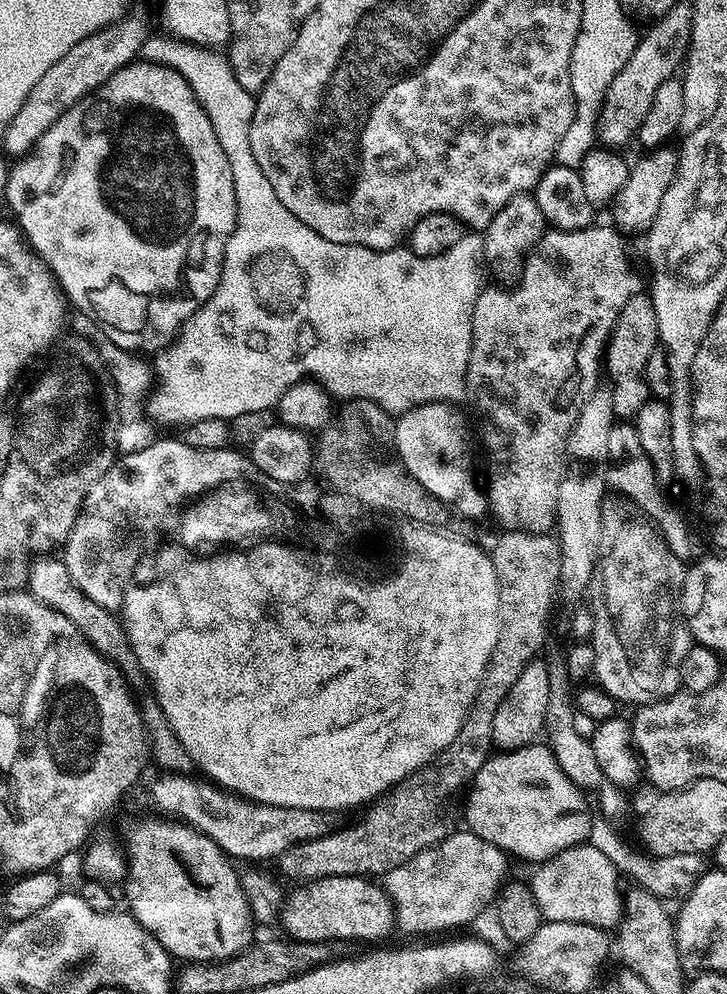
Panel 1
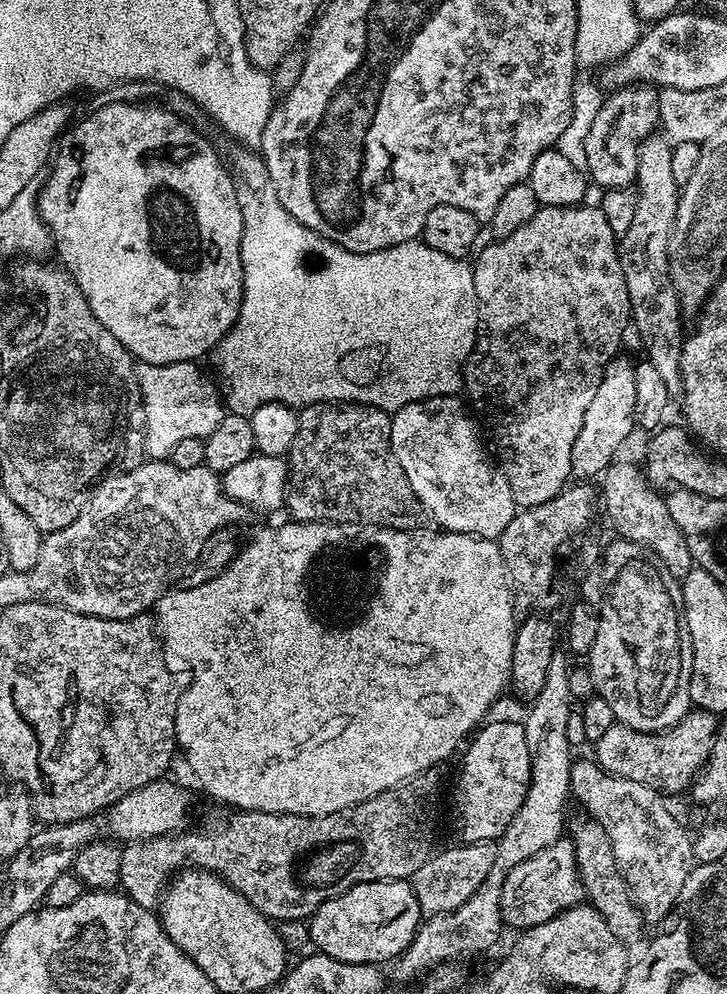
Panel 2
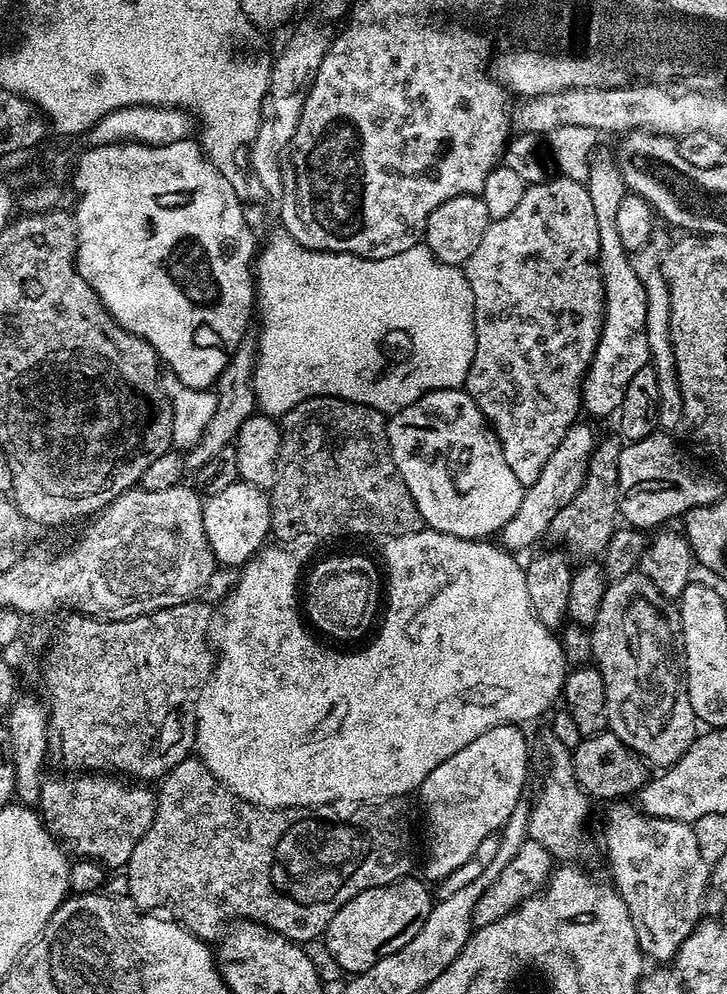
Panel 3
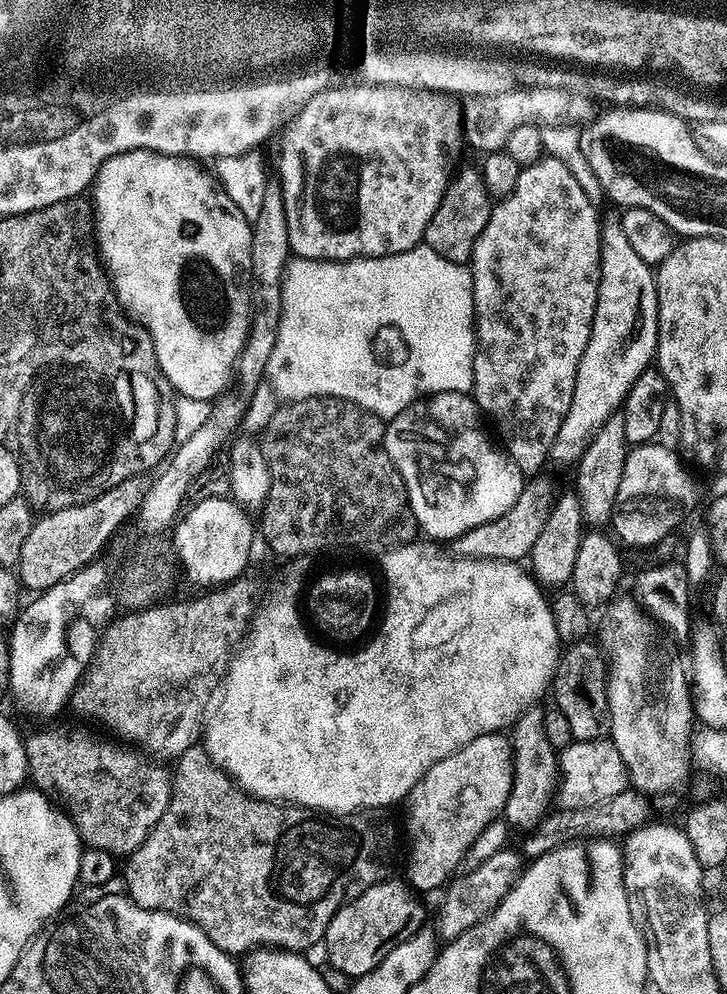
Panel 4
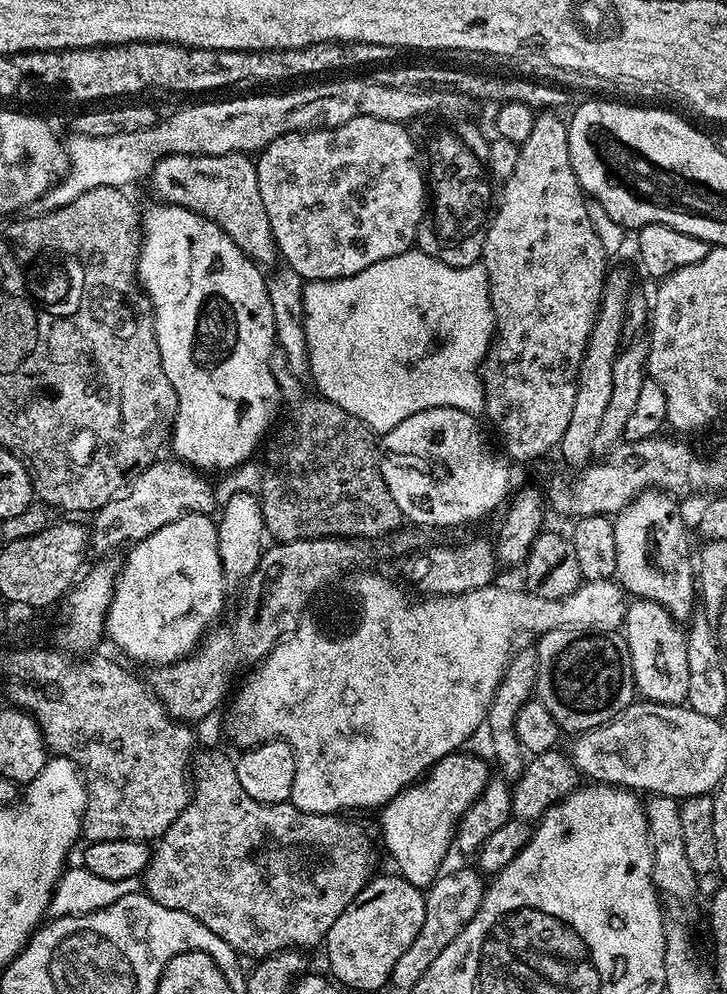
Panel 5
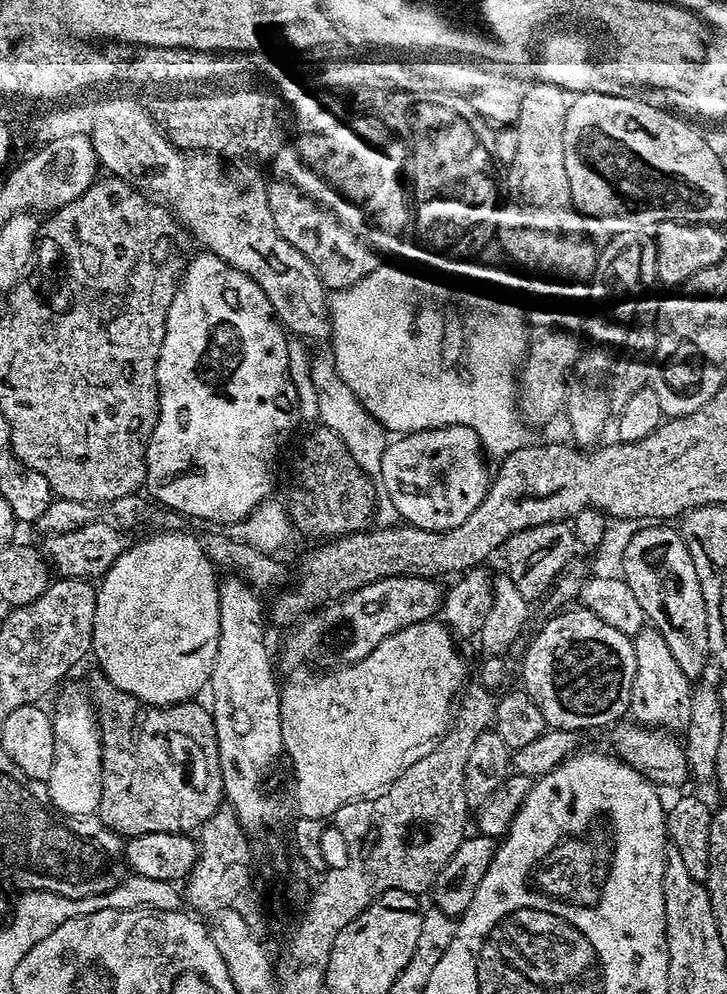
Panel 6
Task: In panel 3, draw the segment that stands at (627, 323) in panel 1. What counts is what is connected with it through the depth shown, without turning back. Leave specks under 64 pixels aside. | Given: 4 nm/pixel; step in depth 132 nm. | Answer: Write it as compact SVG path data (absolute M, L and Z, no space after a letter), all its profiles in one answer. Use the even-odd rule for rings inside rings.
M583 422L572 425L571 430L558 442L558 450L550 454L546 466L542 466L542 474L538 474L538 482L527 485L522 498L522 506L518 506L518 514L506 522L506 526L498 533L498 540L509 553L520 554L523 548L536 543L543 535L546 536L552 527L558 510L582 490L582 482L588 473L588 463L592 458L598 443L598 436L592 433L592 428Z

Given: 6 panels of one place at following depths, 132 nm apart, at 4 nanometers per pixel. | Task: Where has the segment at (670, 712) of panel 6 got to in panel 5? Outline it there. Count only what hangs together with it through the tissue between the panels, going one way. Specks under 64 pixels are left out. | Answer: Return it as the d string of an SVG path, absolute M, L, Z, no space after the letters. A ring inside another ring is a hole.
M636 598L624 615L622 635L630 650L635 691L655 704L684 704L688 699L690 674L686 663L688 641L681 621L658 602Z

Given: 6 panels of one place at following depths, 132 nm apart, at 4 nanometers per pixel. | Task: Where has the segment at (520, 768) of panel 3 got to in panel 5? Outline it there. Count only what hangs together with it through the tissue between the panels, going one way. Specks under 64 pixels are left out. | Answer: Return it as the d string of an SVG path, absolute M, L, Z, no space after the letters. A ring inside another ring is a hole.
M468 750L452 752L428 769L423 778L408 785L379 809L380 832L396 863L395 871L416 888L431 888L437 876L441 875L444 859L454 848L456 825L489 782L489 761L485 760L471 756Z

